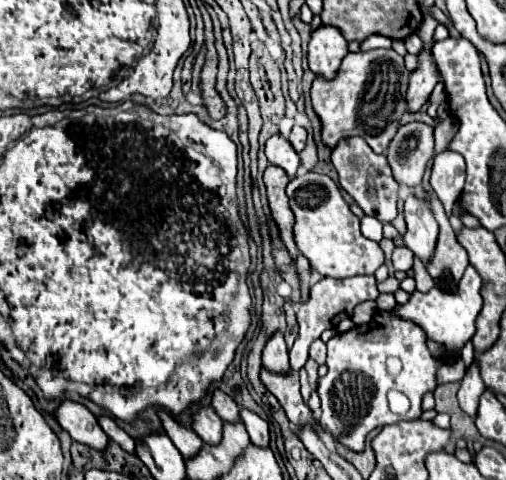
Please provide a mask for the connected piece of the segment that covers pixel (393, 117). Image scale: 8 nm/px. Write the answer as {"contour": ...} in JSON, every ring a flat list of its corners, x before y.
{"contour":[[392,48,348,52,332,80,316,76,310,96,314,110,322,120,324,144,334,148,340,138,362,136,376,154,382,154,394,138,400,118,408,108,408,80,410,72,404,66,404,58]]}

